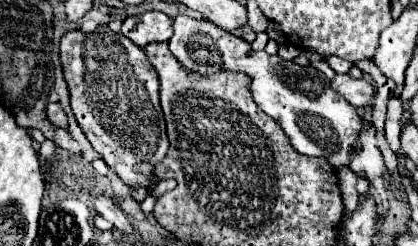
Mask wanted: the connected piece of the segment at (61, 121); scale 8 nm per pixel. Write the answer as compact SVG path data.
M50 101L48 103L48 107L46 107L46 117L48 117L48 121L52 123L52 125L56 125L56 127L62 127L62 129L66 129L66 113L62 111L62 107L60 107L60 103L58 101Z

